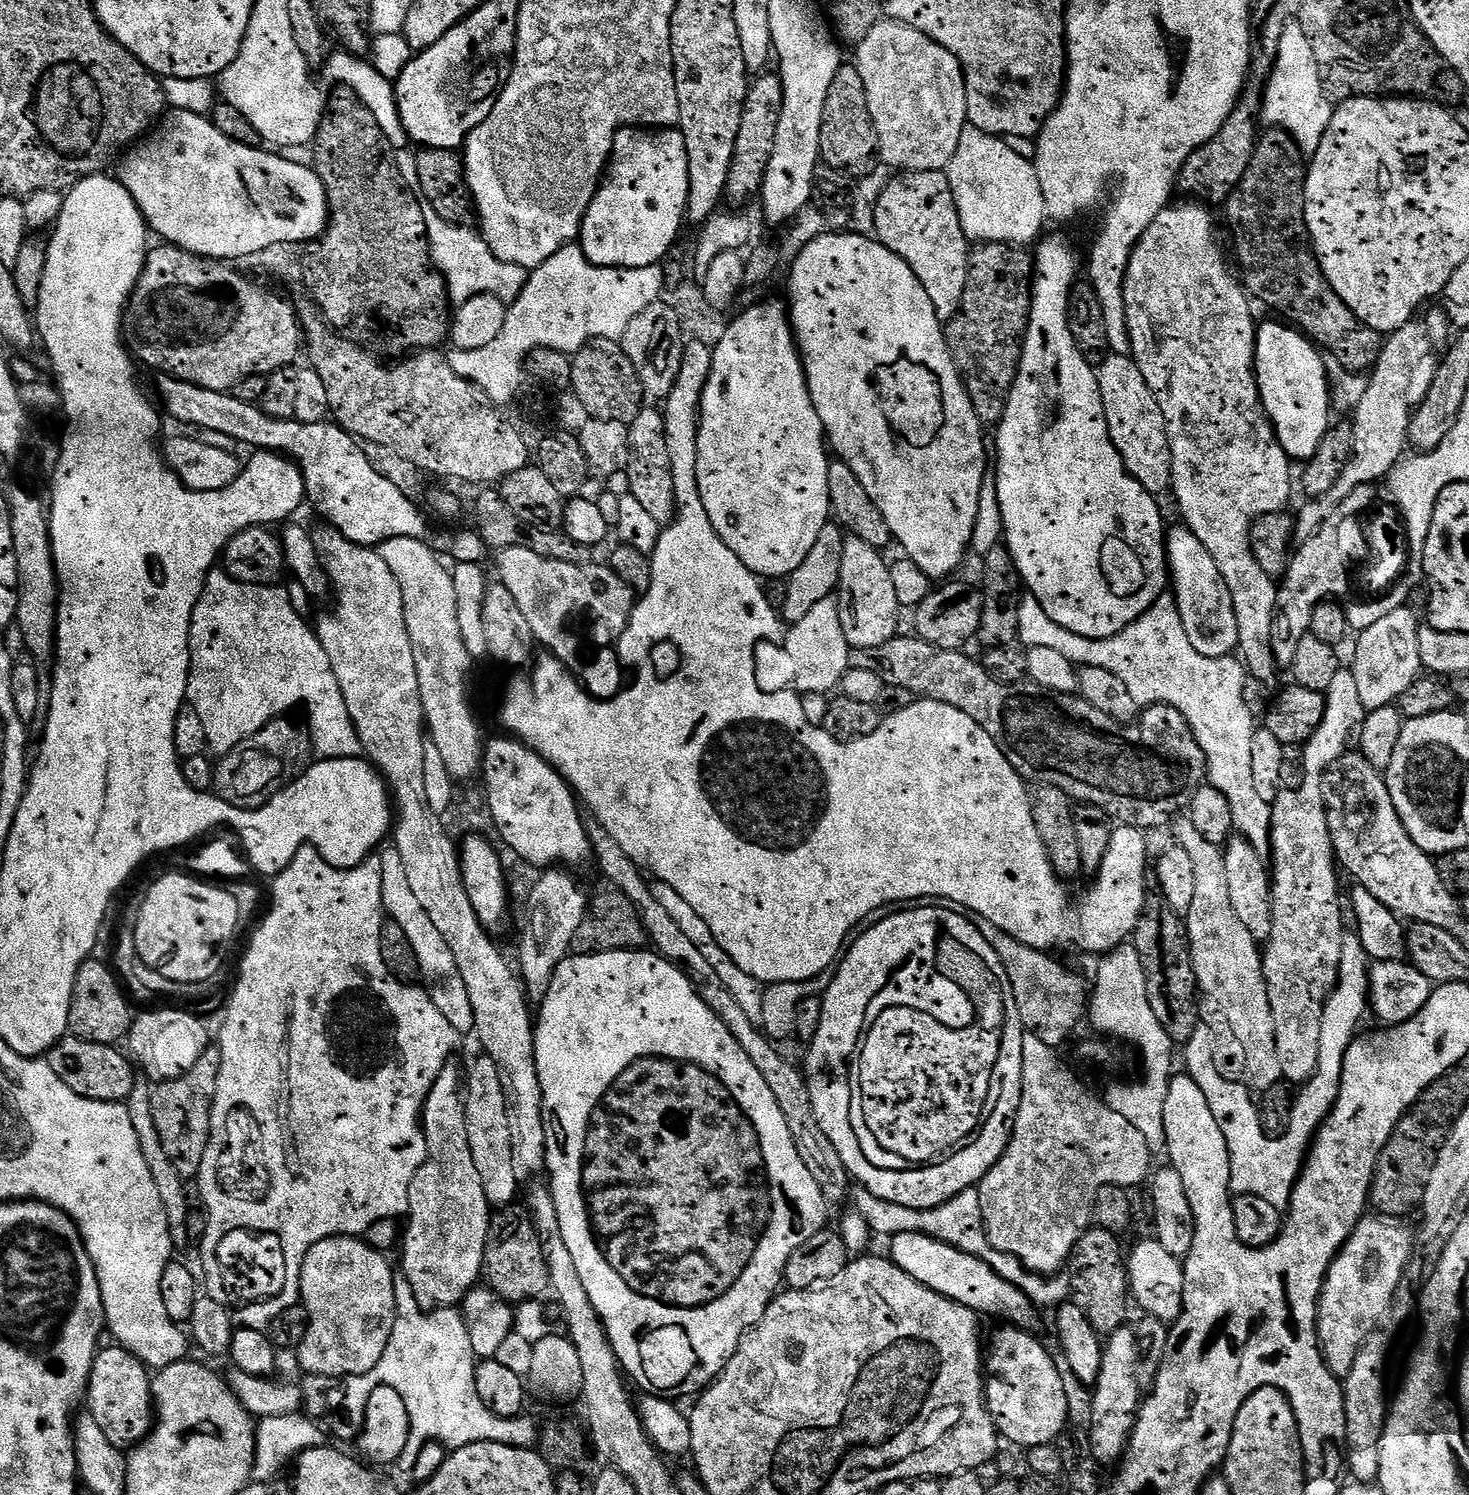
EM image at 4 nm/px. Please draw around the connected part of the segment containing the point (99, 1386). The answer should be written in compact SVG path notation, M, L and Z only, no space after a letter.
M101 1347L96 1353L92 1373L88 1375L86 1408L114 1447L128 1450L139 1444L152 1429L152 1381L149 1369L144 1367L144 1363L138 1357L130 1355L125 1348L111 1347Z

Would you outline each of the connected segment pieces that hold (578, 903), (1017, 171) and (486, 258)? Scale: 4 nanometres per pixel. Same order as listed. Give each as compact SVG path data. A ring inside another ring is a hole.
M544 870L528 892L528 925L520 936L518 976L529 1001L539 1002L548 993L554 970L572 952L572 939L590 903L580 884L568 870Z
M965 126L958 138L958 150L954 150L946 175L969 241L1028 246L1041 239L1040 223L1045 223L1046 213L1038 174L1033 161L1008 144L1011 143L1007 139L971 126Z
M425 207L424 217L428 227L428 241L432 247L432 263L444 275L444 284L448 288L448 299L453 305L465 304L478 294L490 294L499 300L511 302L522 294L530 275L529 269L517 264L504 264L492 253L489 241L480 236L471 227L460 228L446 222L434 214L434 210Z

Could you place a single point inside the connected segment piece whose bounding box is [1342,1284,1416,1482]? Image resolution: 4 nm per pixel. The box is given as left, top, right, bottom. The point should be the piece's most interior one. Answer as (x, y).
(1366, 1410)

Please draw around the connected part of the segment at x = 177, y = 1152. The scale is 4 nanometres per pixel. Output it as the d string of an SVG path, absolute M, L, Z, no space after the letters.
M209 1046L202 1054L202 1058L198 1058L198 1062L189 1072L173 1080L165 1080L157 1083L154 1091L151 1093L154 1126L157 1127L158 1136L161 1138L166 1156L170 1158L171 1165L177 1170L180 1177L189 1178L189 1176L192 1176L192 1178L196 1178L200 1175L202 1154L206 1154L212 1119L212 1102L209 1096L213 1096L212 1087L216 1085L216 1075L219 1069L219 1051L215 1047Z

